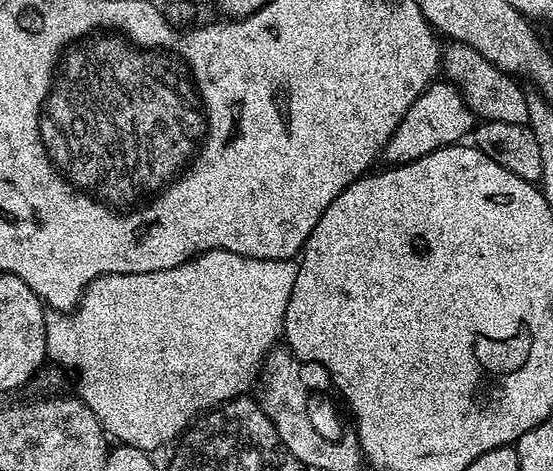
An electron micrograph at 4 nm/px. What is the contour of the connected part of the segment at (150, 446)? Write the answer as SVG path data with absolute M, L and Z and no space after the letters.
M204 252L201 256L195 256L193 260L185 260L180 266L172 266L172 270L156 270L148 274L97 276L87 286L77 308L67 313L51 311L47 315L46 355L55 365L63 369L71 368L78 375L77 399L82 400L84 406L92 410L92 414L96 414L103 432L111 441L154 454L157 453L157 448L164 447L169 440L177 441L190 427L196 414L205 413L219 404L226 403L227 400L237 400L239 396L251 391L250 383L255 383L256 373L261 369L263 360L283 335L284 318L288 302L292 298L292 286L296 286L297 273L298 266L294 260L261 260L231 252Z

